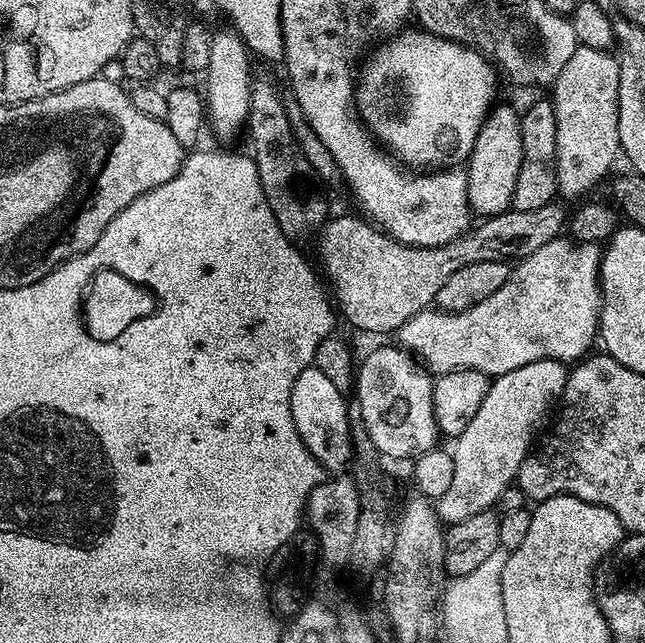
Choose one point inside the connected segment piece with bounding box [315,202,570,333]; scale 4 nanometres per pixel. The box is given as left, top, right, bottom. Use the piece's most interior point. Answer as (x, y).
(380, 283)

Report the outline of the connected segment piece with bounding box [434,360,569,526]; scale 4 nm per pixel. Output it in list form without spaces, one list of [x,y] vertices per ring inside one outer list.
[[[539,360],[518,366],[518,370],[510,370],[489,383],[486,402],[478,406],[478,414],[474,414],[470,426],[455,437],[456,448],[451,449],[454,479],[450,481],[450,490],[434,504],[445,525],[451,526],[489,511],[499,502],[503,491],[514,484],[522,462],[537,443],[554,405],[563,397],[568,374],[565,361]]]

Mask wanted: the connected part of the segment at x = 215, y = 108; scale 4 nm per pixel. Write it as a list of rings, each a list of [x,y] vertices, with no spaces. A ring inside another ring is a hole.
[[[225,26],[211,33],[209,64],[202,73],[206,105],[206,124],[220,140],[228,140],[235,132],[243,133],[248,122],[250,86],[253,81],[252,64],[248,61],[250,51],[242,37],[231,27]]]

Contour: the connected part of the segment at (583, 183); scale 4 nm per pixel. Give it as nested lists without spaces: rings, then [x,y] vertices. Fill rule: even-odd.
[[[579,46],[574,50],[574,54],[570,58],[570,62],[566,62],[566,66],[562,68],[562,74],[558,74],[556,83],[551,85],[550,99],[554,106],[554,114],[556,115],[556,186],[561,197],[563,196],[584,196],[608,171],[612,168],[612,163],[616,160],[616,155],[621,155],[620,135],[618,134],[618,122],[620,121],[620,111],[618,110],[618,70],[620,69],[620,61],[611,51],[603,52],[602,50],[594,50],[593,48],[581,48]]]

